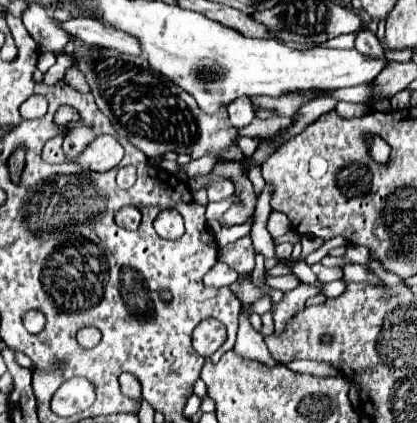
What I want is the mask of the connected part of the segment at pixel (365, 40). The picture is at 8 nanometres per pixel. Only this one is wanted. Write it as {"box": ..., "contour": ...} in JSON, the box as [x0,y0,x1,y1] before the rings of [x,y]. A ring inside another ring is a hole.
{"box":[355,31,385,57],"contour":[[[361,31],[357,37],[355,37],[355,49],[359,53],[365,53],[365,55],[373,55],[373,57],[385,57],[383,55],[383,49],[379,45],[379,39],[375,33],[371,31]]]}

